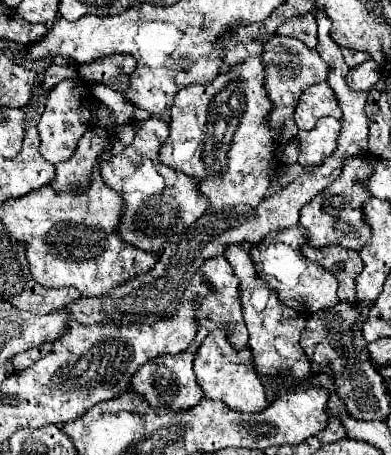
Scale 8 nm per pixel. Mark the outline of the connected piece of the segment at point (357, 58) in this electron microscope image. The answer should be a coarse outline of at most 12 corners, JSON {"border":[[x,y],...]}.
{"border":[[341,48],[345,64],[349,68],[369,60],[365,52],[353,52],[349,48]]}

